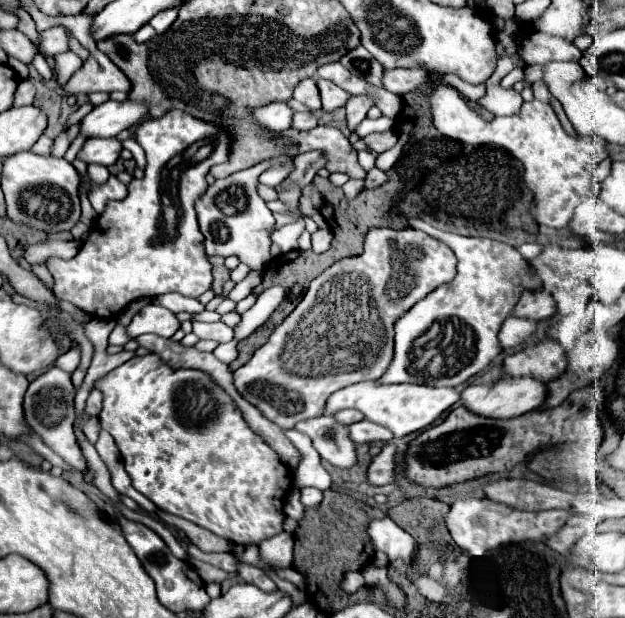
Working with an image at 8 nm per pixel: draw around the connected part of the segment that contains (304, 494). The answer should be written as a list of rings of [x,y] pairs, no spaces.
[[[303,488],[300,495],[305,508],[318,508],[323,499],[323,491],[314,488]]]

